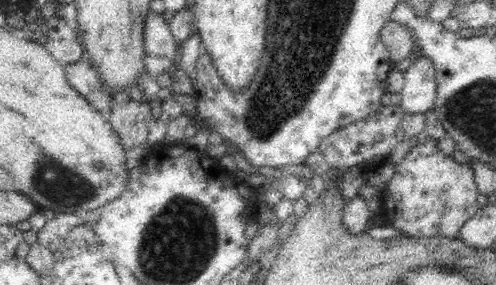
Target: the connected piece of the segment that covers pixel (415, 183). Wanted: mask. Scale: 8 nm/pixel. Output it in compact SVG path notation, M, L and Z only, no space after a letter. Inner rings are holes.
M422 136L417 145L408 151L406 156L395 164L395 172L381 192L382 211L386 223L401 231L406 237L434 237L442 236L450 239L459 237L459 231L470 217L474 217L480 209L478 206L478 192L472 167L458 164L438 148L438 140L430 136Z

